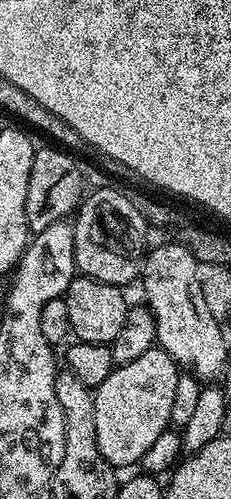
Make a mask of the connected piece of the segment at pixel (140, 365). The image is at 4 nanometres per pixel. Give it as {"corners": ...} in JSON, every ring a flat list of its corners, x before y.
{"corners":[[160,346,147,350,147,354,135,358,135,362,127,362,114,367,107,378,96,388,93,394,95,402,95,442,99,442,99,450,103,458,118,470,124,470,128,464,136,465,151,450,151,445,159,434,170,427,171,402,174,401,176,380,179,375,179,365]]}

